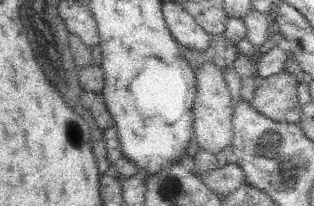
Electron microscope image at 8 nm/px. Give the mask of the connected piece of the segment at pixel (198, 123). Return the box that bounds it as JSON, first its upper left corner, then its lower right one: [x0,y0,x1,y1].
[192,62,234,154]

